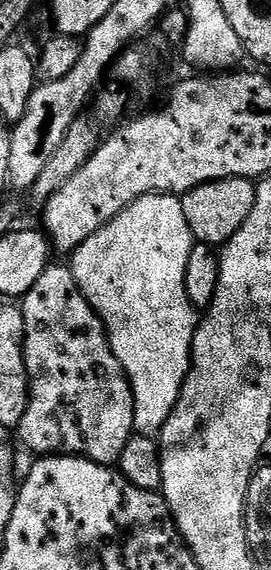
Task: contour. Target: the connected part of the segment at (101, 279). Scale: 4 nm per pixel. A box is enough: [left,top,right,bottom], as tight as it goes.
[70,193,198,438]

